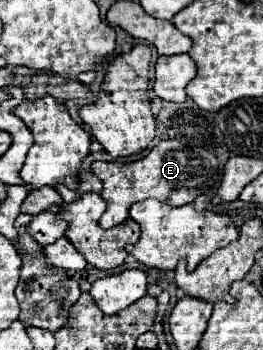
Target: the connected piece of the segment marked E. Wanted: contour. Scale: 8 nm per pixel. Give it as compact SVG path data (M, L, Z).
M161 140L151 152L135 162L93 162L91 170L103 182L101 198L107 202L107 210L99 220L101 228L113 228L129 216L129 206L147 198L163 200L171 206L183 206L193 202L207 188L221 180L221 170L215 154L199 146L185 146L179 140Z

